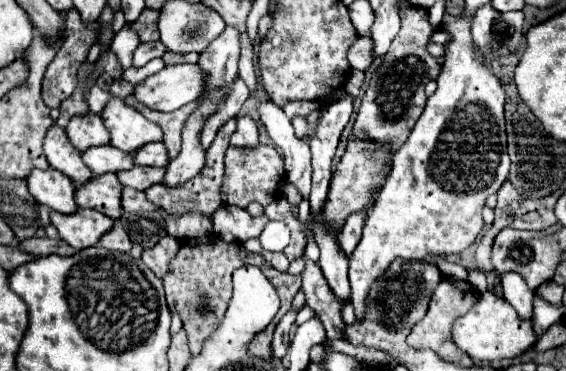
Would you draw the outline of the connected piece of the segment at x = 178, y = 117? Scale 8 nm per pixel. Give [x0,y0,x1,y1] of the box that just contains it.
[124,94,196,160]

